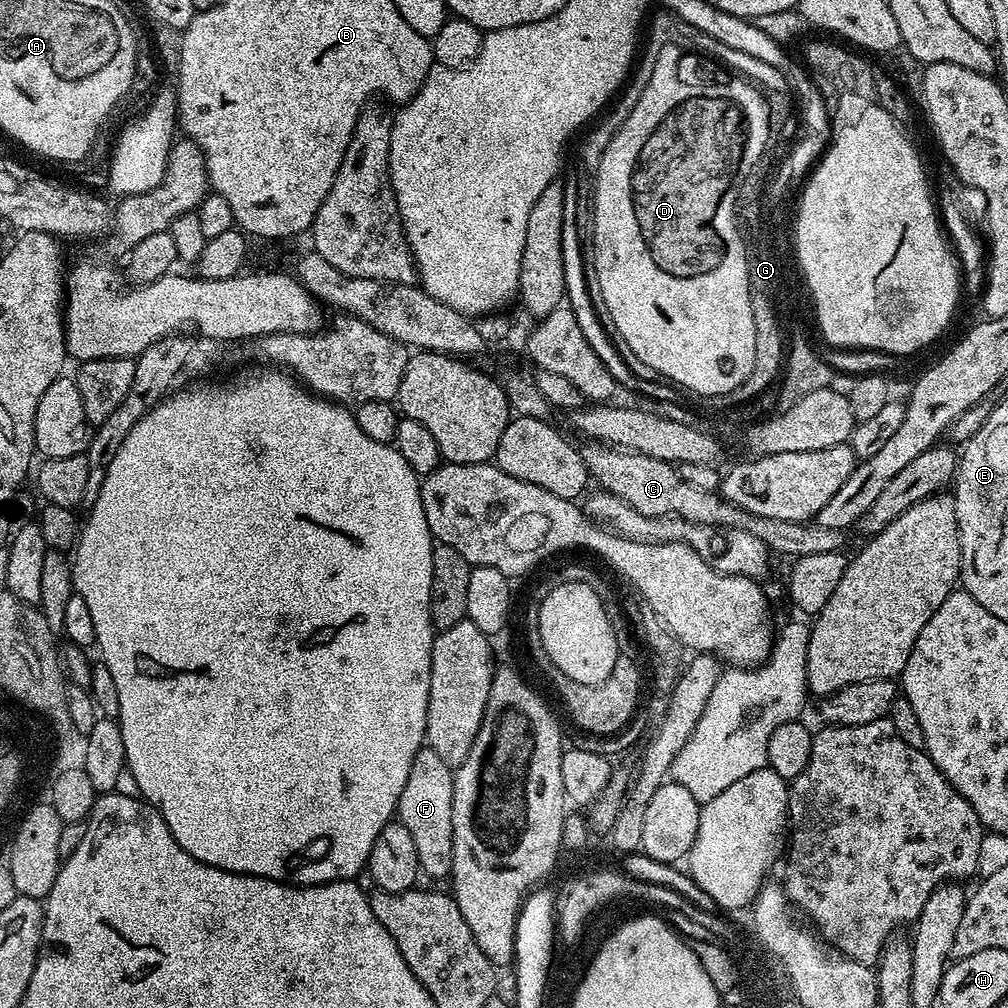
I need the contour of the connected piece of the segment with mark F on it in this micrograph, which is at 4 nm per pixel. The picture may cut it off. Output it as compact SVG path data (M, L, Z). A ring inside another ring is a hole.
M422 747L414 754L414 763L410 766L410 774L406 778L406 786L402 789L402 798L398 798L396 816L406 830L410 830L410 838L414 842L414 850L418 850L418 862L421 873L432 880L451 877L452 859L454 858L454 818L452 803L454 802L454 769L446 766L438 754L430 747Z

